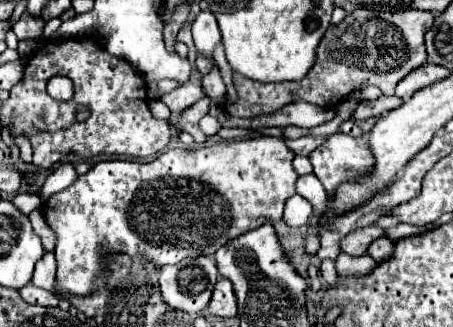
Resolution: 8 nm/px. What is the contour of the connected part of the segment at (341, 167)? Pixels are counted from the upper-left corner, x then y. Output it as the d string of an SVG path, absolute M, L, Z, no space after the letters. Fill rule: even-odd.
M341 132L327 136L323 144L309 154L309 160L329 196L339 184L357 180L357 176L363 176L373 166L365 138L351 138ZM349 170L357 174L349 174Z

